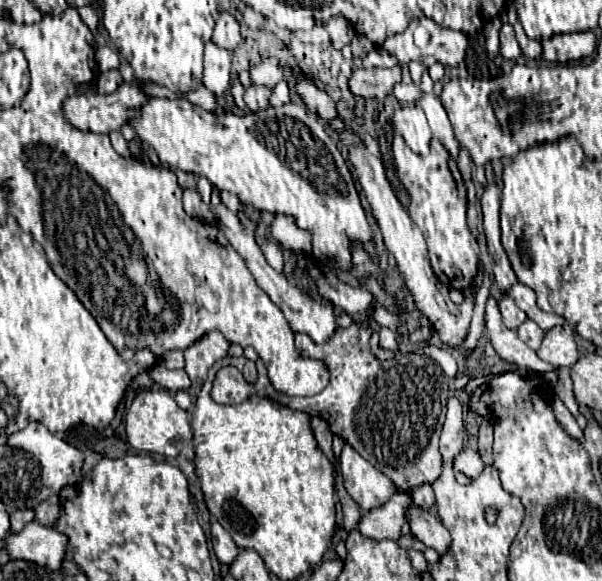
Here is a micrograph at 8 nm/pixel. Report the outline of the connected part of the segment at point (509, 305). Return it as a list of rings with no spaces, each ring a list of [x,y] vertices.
[[[506,295],[500,299],[498,307],[500,307],[500,313],[502,313],[502,321],[504,321],[504,325],[508,329],[518,329],[526,321],[526,313],[520,311],[516,307],[516,303],[510,297],[506,297]]]

